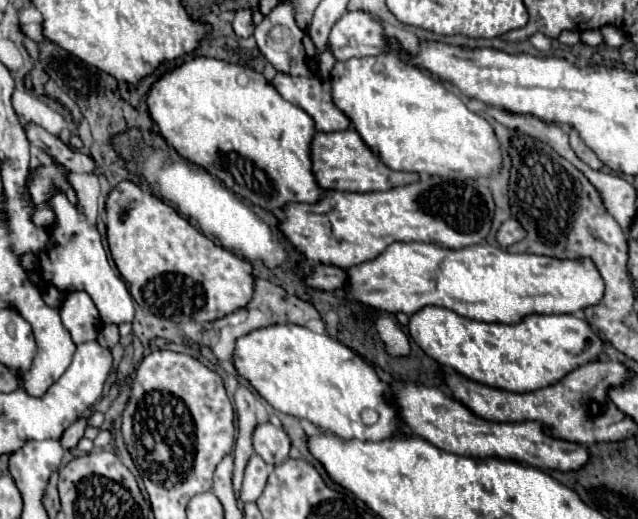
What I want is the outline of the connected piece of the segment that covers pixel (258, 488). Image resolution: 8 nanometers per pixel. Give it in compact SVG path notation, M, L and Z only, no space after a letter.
M254 454L246 466L244 484L240 490L240 500L242 502L256 502L260 498L260 494L264 492L268 474L270 474L270 468L262 462L262 458L258 458L258 454Z

